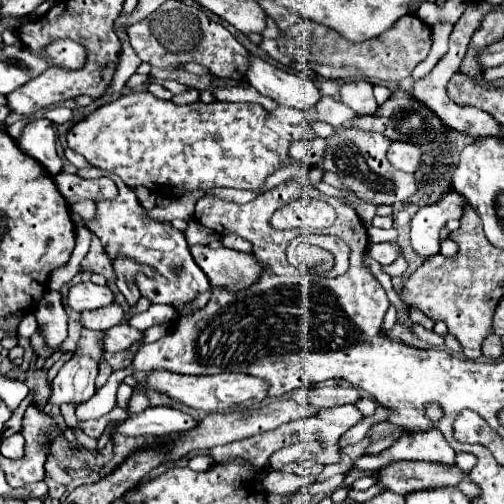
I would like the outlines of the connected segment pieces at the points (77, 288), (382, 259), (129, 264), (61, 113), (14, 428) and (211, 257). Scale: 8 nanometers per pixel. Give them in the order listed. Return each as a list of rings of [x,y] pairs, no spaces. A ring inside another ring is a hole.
[[[91,281],[85,283],[77,283],[69,289],[67,295],[67,303],[73,311],[87,311],[87,309],[99,309],[103,305],[109,305],[113,301],[113,293],[109,287],[101,287],[95,285]]]
[[[377,243],[377,245],[369,245],[369,255],[381,265],[389,265],[395,259],[403,257],[403,249],[399,243]]]
[[[119,257],[119,259],[113,259],[113,271],[117,275],[117,289],[125,295],[125,299],[129,301],[129,305],[133,307],[137,303],[137,299],[141,297],[139,295],[139,289],[135,287],[135,275],[137,271],[143,271],[145,275],[153,275],[155,271],[151,271],[151,267],[143,267],[143,263],[135,263],[133,259],[127,259],[127,257]]]
[[[55,107],[55,109],[45,111],[45,117],[49,117],[51,121],[57,121],[57,123],[67,123],[73,119],[73,111],[69,107]]]
[[[29,392],[27,397],[21,402],[19,407],[16,409],[14,414],[11,416],[11,419],[9,419],[9,421],[7,421],[7,423],[5,425],[5,429],[3,430],[3,433],[1,434],[2,439],[13,435],[13,433],[20,432],[21,419],[23,417],[25,409],[27,408],[29,403],[31,403],[32,397],[33,397],[33,393]]]
[[[207,245],[189,247],[195,263],[209,277],[211,287],[227,287],[239,291],[259,279],[261,267],[251,253],[233,251],[227,247],[211,249]]]

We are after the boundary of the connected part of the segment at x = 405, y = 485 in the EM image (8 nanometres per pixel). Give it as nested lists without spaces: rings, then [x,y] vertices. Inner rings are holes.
[[[395,461],[377,471],[377,483],[393,493],[409,493],[433,487],[459,485],[463,471],[457,465],[441,465],[429,461]]]

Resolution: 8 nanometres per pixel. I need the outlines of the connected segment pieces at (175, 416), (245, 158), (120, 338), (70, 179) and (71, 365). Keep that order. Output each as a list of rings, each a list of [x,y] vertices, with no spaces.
[[[149,407],[141,413],[131,415],[129,419],[125,419],[123,423],[119,423],[115,427],[115,431],[111,435],[123,433],[129,437],[143,437],[143,435],[167,435],[173,431],[189,431],[197,425],[197,421],[187,415],[181,413],[177,409],[169,409],[169,407]]]
[[[147,91],[125,95],[113,103],[107,103],[93,111],[89,117],[79,121],[69,133],[67,143],[73,151],[81,153],[93,167],[111,171],[123,179],[129,187],[147,187],[157,191],[161,197],[181,197],[197,189],[211,187],[235,187],[247,191],[259,191],[265,179],[277,171],[289,157],[289,149],[279,141],[279,137],[265,125],[267,111],[259,103],[191,103],[175,105],[173,101],[163,101]]]
[[[115,325],[107,331],[103,331],[103,337],[99,339],[99,345],[103,351],[125,351],[131,343],[141,339],[141,331],[133,329],[131,325]]]
[[[61,171],[55,175],[55,183],[65,197],[67,203],[79,203],[79,201],[97,201],[97,199],[115,199],[117,187],[111,179],[101,177],[101,179],[83,179],[79,175],[71,175]]]
[[[73,355],[51,381],[49,405],[61,407],[63,403],[75,403],[75,407],[89,401],[95,393],[97,363],[87,355]]]

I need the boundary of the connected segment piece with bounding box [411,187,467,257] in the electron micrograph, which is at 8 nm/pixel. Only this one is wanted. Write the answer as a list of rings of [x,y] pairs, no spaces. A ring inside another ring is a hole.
[[[453,187],[443,195],[441,201],[421,207],[411,219],[411,245],[423,255],[431,257],[439,253],[439,231],[449,219],[461,219],[463,207],[467,205],[465,195],[457,193]]]

